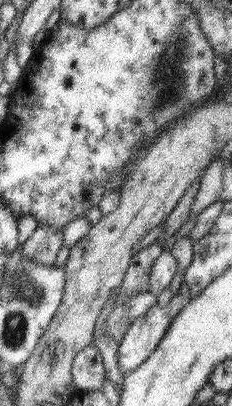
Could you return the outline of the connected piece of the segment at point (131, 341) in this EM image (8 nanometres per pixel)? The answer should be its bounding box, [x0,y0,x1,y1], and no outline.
[117,304,171,376]

